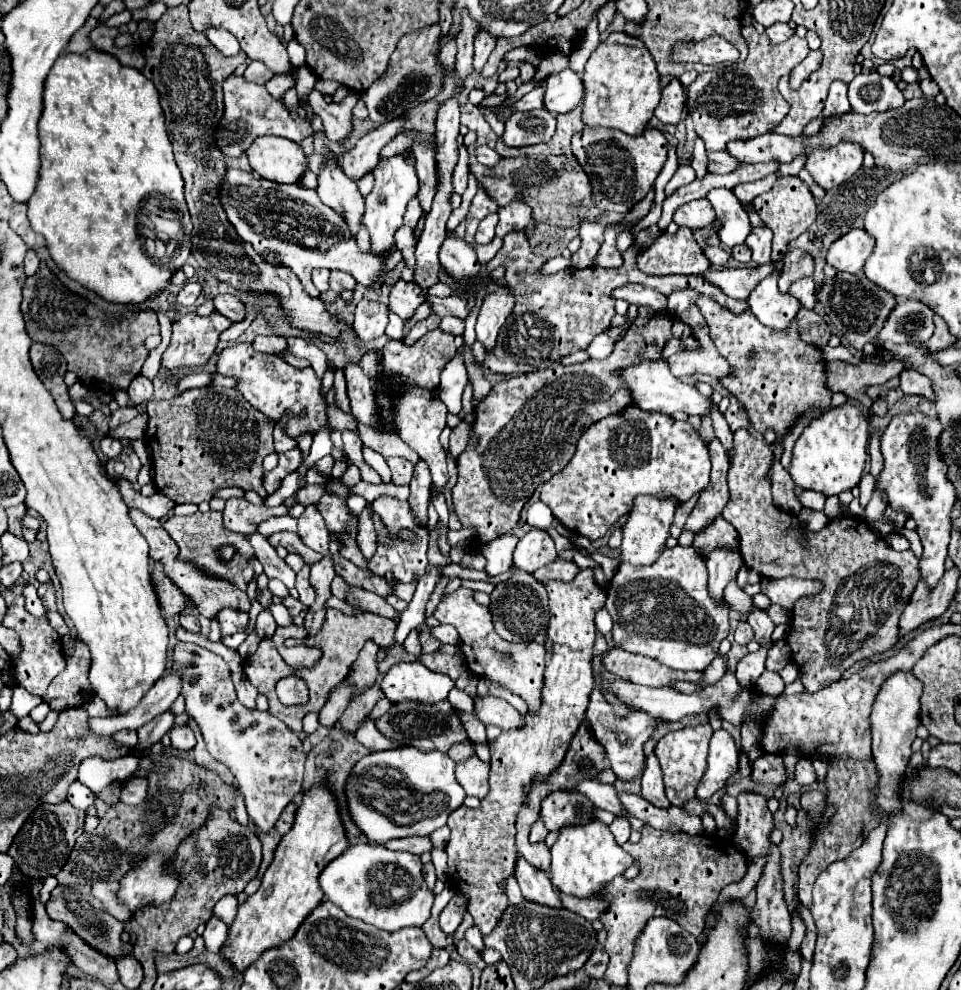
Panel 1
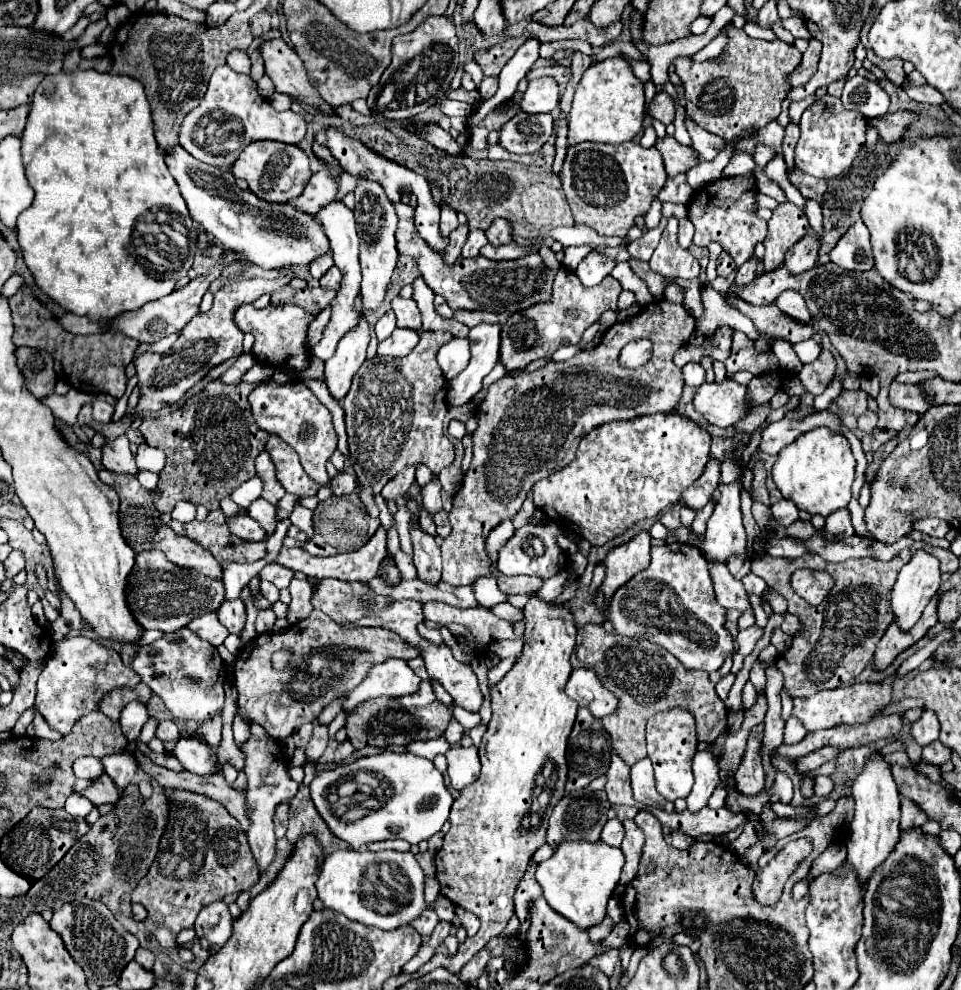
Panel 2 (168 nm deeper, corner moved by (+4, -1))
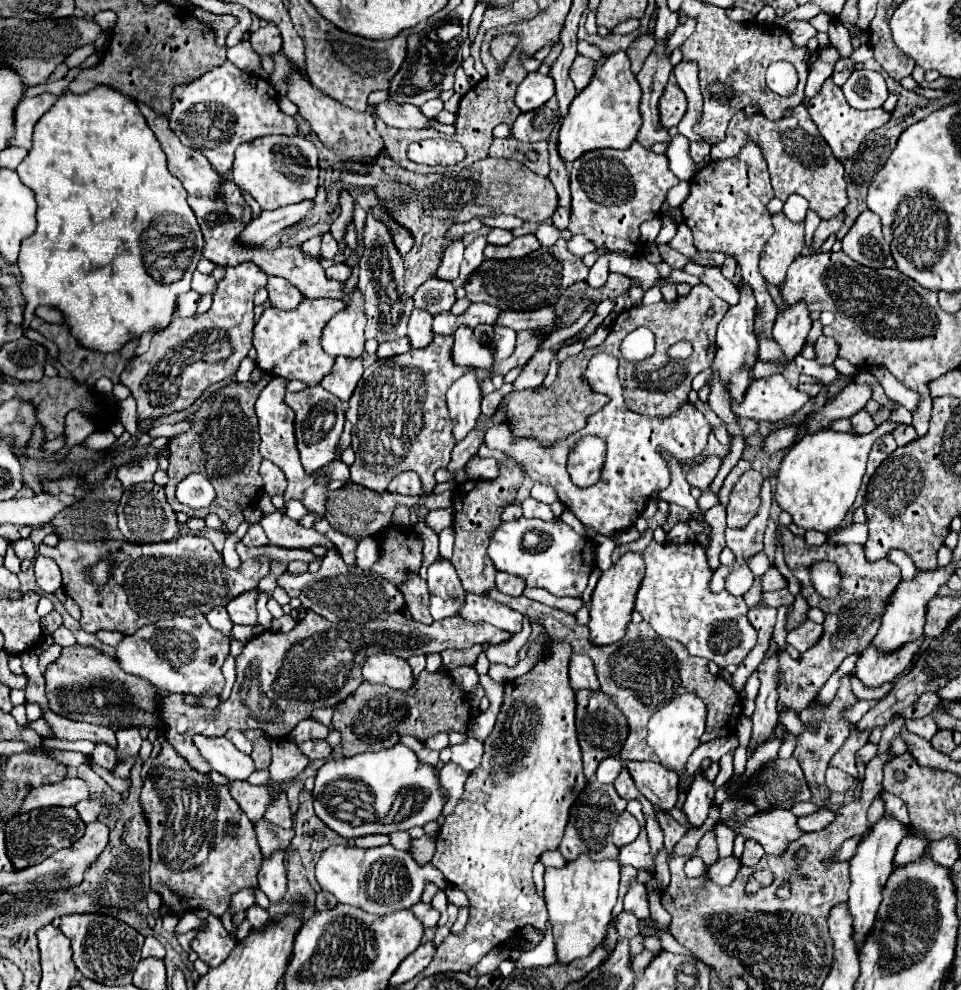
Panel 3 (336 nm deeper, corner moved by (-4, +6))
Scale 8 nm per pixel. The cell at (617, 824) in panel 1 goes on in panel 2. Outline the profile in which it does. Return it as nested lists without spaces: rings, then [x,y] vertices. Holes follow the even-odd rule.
[[[610,819],[602,829],[602,841],[612,847],[620,847],[622,839],[624,839],[624,827],[620,819]]]

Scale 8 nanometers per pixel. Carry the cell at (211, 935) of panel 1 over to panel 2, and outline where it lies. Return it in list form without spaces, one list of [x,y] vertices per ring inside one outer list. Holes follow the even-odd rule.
[[[222,901],[204,907],[194,923],[196,935],[206,939],[210,945],[218,947],[222,947],[230,937],[230,927],[232,927],[232,915],[228,911],[228,905]]]

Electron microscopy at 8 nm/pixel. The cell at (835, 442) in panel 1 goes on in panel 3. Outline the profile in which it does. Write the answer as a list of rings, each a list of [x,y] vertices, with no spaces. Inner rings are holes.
[[[884,422],[870,434],[854,438],[848,438],[852,434],[832,430],[818,430],[814,434],[806,434],[798,444],[794,444],[794,448],[786,452],[786,456],[780,462],[774,492],[778,506],[792,516],[792,522],[796,526],[804,530],[818,530],[826,534],[838,528],[838,524],[844,520],[844,516],[854,504],[856,492],[861,486],[866,470],[866,460],[872,442],[892,432],[896,426],[898,422]]]

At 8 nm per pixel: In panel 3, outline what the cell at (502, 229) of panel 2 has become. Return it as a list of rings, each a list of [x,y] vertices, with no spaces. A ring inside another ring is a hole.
[[[492,228],[492,232],[488,234],[488,244],[496,244],[496,246],[506,246],[512,242],[512,232],[510,230],[502,230],[502,228]]]

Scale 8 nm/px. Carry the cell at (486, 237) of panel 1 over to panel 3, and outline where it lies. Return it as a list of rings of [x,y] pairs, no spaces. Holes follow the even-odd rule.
[[[478,236],[464,252],[464,260],[460,264],[460,276],[458,276],[458,282],[460,284],[466,284],[468,278],[472,276],[472,272],[484,262],[484,256],[482,256],[482,248],[486,246],[486,240],[484,236]]]

